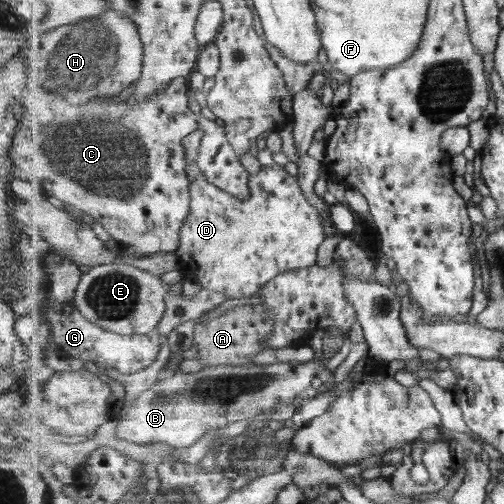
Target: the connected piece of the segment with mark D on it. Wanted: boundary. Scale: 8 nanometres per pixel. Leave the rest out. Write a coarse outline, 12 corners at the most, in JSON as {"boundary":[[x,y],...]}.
{"boundary":[[274,163],[249,199],[197,166],[176,253],[191,279],[249,299],[317,265],[324,216]]}

